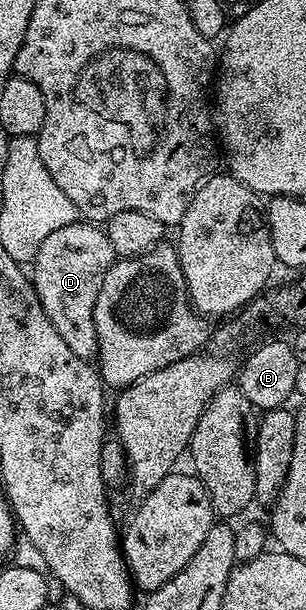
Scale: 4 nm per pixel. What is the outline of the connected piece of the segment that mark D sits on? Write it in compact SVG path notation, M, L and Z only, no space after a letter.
M75 222L64 226L61 230L55 230L44 238L36 258L32 261L32 279L34 289L44 306L44 314L56 326L60 338L72 349L82 360L93 361L98 354L98 339L96 338L96 322L94 321L94 307L96 298L100 294L100 286L104 282L104 276L109 268L114 265L116 253L112 242L106 237L105 231L94 222Z

